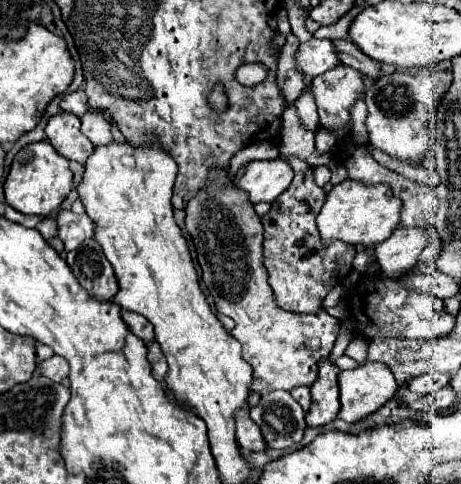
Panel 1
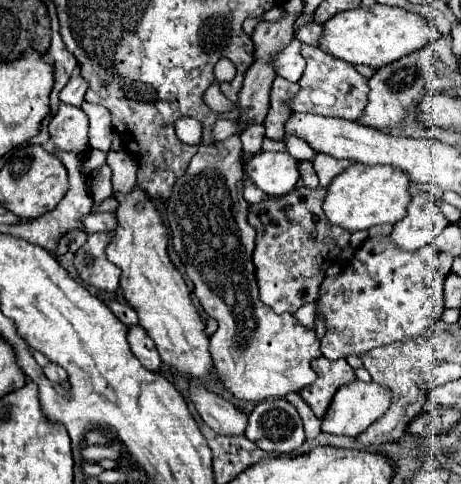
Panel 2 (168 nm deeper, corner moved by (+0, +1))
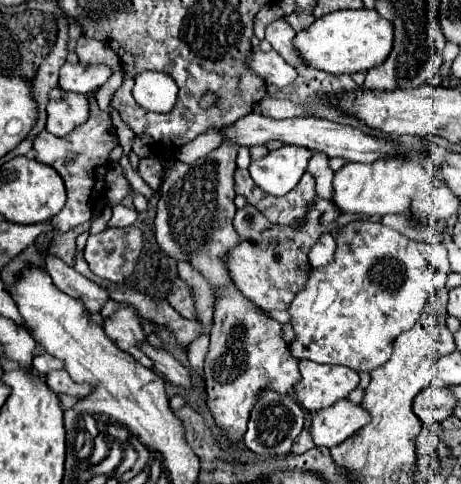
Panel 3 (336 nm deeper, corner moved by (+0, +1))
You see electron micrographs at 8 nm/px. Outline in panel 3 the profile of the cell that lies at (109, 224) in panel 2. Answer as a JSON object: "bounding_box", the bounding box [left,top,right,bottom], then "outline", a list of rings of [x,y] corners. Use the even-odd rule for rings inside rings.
{"bounding_box":[108,204,138,228],"outline":[[[118,204],[112,210],[112,218],[108,220],[108,226],[110,228],[126,228],[126,226],[132,226],[134,220],[136,220],[136,216],[138,216],[136,210],[130,210],[130,208],[124,208],[122,204]]]}

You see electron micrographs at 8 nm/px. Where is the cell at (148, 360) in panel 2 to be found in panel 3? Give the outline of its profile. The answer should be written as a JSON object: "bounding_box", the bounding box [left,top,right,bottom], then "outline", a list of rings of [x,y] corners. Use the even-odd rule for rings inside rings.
{"bounding_box":[104,306,152,368],"outline":[[[128,306],[118,308],[104,322],[104,330],[114,340],[114,344],[118,348],[122,348],[130,356],[134,356],[142,366],[152,368],[150,358],[140,350],[140,344],[146,340],[146,336],[144,336],[144,330],[142,330],[142,326],[140,326],[140,322],[138,322],[132,308],[128,308]]]}

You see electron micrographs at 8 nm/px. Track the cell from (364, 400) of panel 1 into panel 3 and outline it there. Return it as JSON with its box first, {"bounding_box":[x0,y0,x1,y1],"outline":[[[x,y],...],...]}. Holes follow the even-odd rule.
{"bounding_box":[312,398,372,446],"outline":[[[348,398],[334,402],[332,406],[318,410],[312,418],[312,436],[316,446],[338,446],[342,440],[350,438],[354,432],[370,424],[372,416],[362,404],[356,404]]]}

